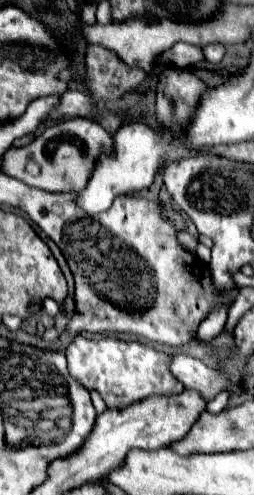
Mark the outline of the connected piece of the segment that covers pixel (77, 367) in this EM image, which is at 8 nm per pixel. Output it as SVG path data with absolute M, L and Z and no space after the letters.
M76 336L66 348L70 376L86 390L96 390L108 408L124 408L152 394L176 394L184 384L170 372L172 356L142 342L124 342L113 337L88 340Z

